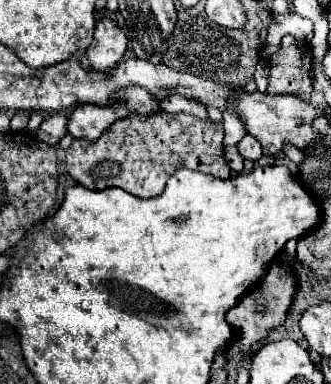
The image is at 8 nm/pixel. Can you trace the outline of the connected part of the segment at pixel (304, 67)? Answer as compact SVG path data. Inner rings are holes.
M285 35L281 51L269 59L269 87L267 93L283 95L293 93L309 99L311 87L311 45L293 35Z

